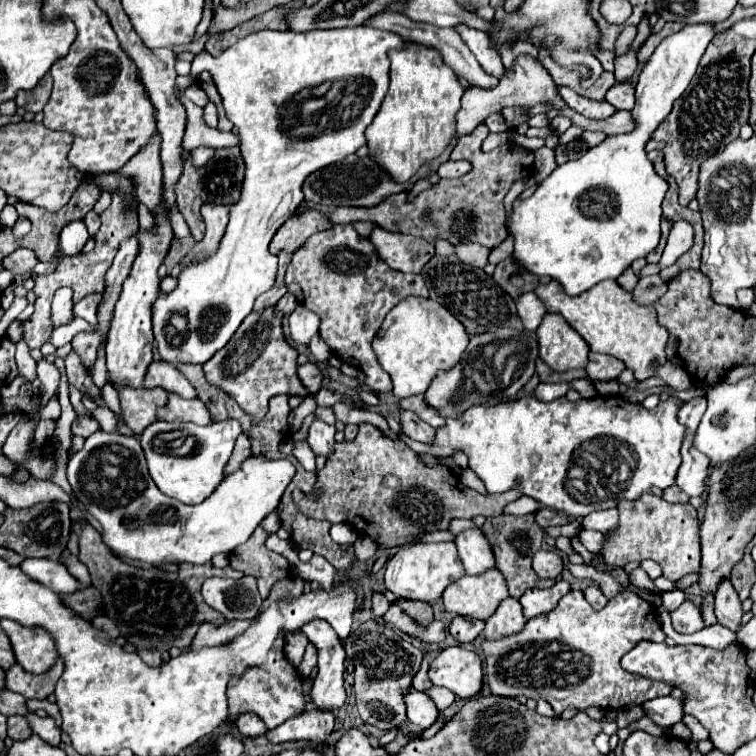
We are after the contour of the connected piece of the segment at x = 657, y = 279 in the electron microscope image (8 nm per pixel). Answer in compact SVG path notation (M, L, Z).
M652 275L652 277L640 279L632 293L634 293L636 301L640 301L644 305L650 305L650 303L658 301L666 293L666 289L668 289L668 283L660 275Z

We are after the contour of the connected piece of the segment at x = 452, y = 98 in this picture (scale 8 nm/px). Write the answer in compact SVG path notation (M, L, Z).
M404 41L404 47L388 51L388 57L392 61L390 89L372 125L366 129L366 139L370 157L388 169L394 181L408 181L418 167L436 159L454 137L454 117L460 111L466 89L434 47Z

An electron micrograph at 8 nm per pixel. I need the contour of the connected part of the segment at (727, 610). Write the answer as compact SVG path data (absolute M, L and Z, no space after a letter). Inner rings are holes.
M724 581L724 585L720 585L720 589L716 591L714 613L716 613L718 623L722 627L730 629L732 633L738 631L740 619L742 619L742 605L740 605L738 593L734 591L734 587L732 587L730 581Z

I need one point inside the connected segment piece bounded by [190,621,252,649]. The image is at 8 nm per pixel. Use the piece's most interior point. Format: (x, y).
(208, 634)

